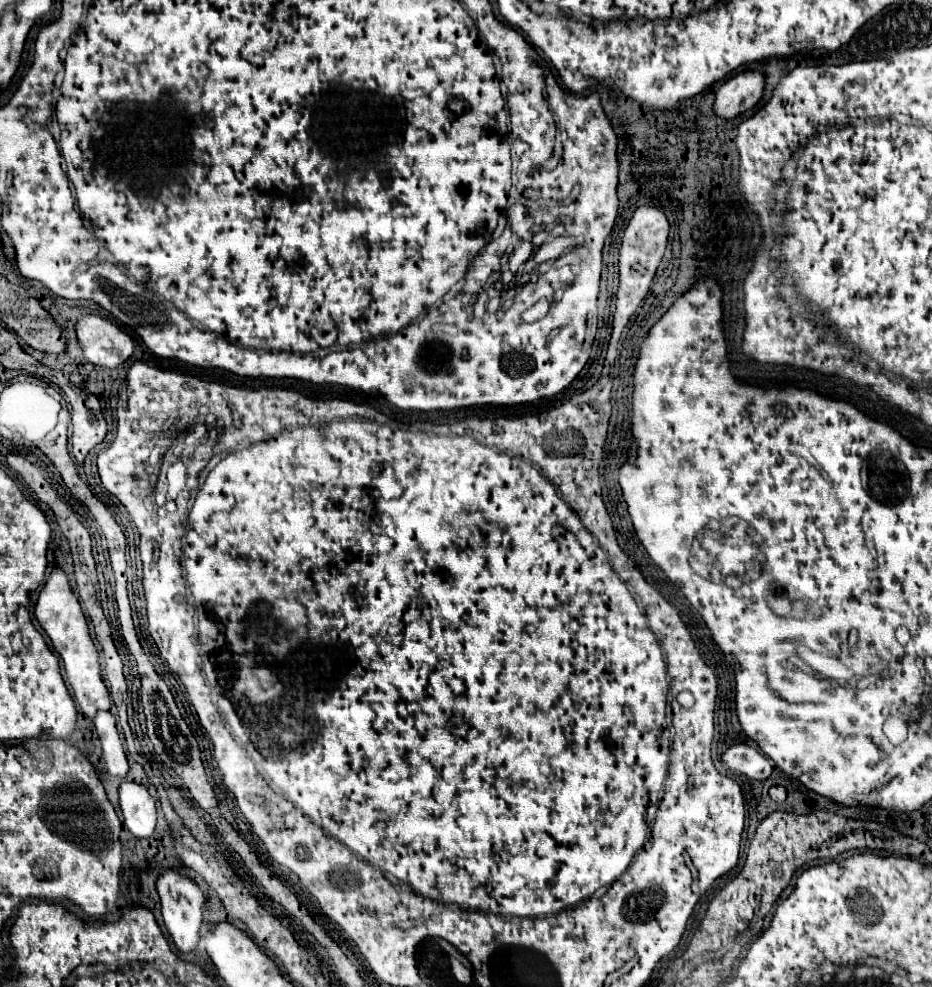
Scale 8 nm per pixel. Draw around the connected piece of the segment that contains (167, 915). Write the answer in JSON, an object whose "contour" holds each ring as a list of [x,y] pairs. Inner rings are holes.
{"contour":[[[166,868],[158,880],[156,880],[156,888],[162,900],[162,916],[164,916],[164,924],[174,940],[174,944],[178,946],[180,952],[192,952],[198,944],[198,930],[200,930],[200,922],[202,922],[202,906],[204,906],[204,892],[200,890],[200,886],[190,878],[180,874],[174,868]]]}

